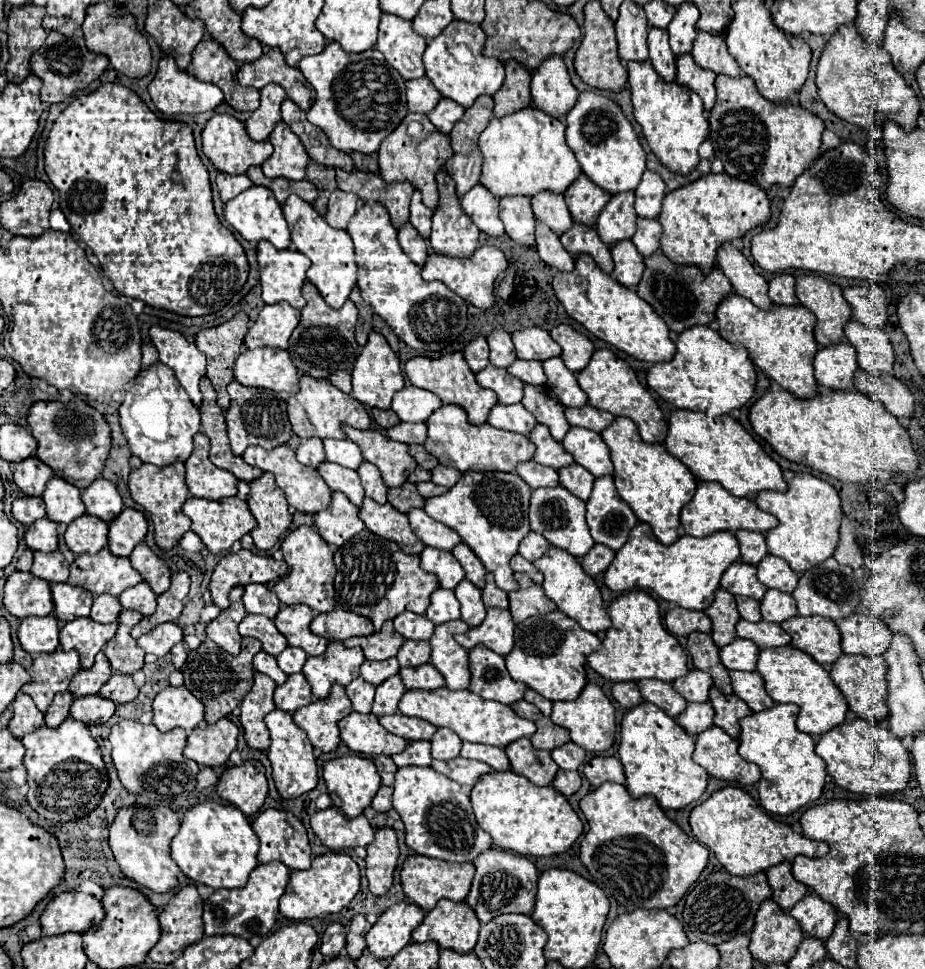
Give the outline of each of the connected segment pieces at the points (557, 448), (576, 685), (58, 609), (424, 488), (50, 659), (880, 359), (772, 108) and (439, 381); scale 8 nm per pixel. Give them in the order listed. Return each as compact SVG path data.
M537 425L529 439L535 443L537 451L535 451L535 461L541 463L541 465L547 465L547 467L553 467L553 469L563 469L563 467L569 467L573 463L573 457L563 449L561 443L557 443L549 429L545 425Z
M553 611L539 617L529 617L515 627L515 647L505 657L507 669L515 681L525 683L549 701L573 701L583 691L585 661L601 643L595 633L581 629L561 611Z
M55 583L51 587L55 617L61 621L73 621L77 617L87 617L91 611L93 595L81 587L73 587L69 583Z
M427 481L427 483L417 483L417 491L419 491L419 493L421 493L425 499L429 499L429 497L433 497L433 495L447 493L449 489L445 489L445 487L439 487L439 485L435 485L435 483Z
M57 649L53 655L35 655L31 665L33 681L23 685L21 691L27 693L39 711L47 711L57 693L67 691L71 677L81 669L77 651Z
M849 321L845 325L845 337L857 351L859 367L867 373L891 373L893 371L893 347L883 329L867 327L859 321Z
M717 75L717 101L709 115L711 143L715 157L723 161L725 173L741 181L751 181L763 191L773 185L793 187L795 179L821 155L823 121L799 105L769 103L759 95L755 83L743 75L729 79Z
M457 351L451 355L445 355L441 359L429 359L429 357L413 357L405 363L405 373L409 377L409 381L419 387L419 389L427 389L433 391L435 395L439 395L439 399L443 403L455 403L459 407L463 407L467 411L467 419L471 425L483 425L487 423L487 415L491 411L491 407L497 403L497 395L489 389L483 389L477 385L475 381L475 373L469 369L465 357Z

